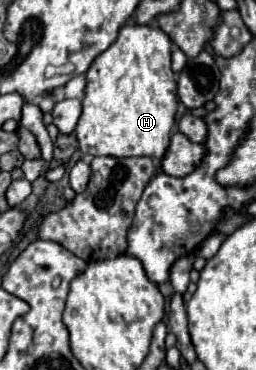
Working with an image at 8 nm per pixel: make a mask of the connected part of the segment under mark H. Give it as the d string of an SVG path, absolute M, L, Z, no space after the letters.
M125 24L119 30L117 40L95 58L87 70L87 88L83 98L83 114L77 122L75 134L79 148L89 156L149 156L163 158L171 140L171 126L177 114L177 80L171 70L171 40L169 36L153 26Z

